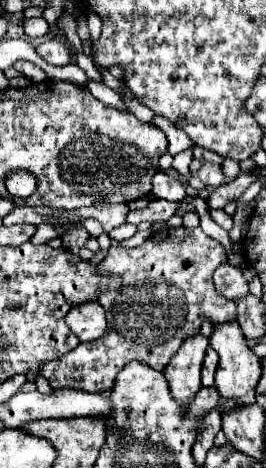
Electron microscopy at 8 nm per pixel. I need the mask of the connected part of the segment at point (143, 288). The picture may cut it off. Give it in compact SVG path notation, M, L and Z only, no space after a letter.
M166 228L156 234L152 234L142 246L124 250L120 246L112 246L108 250L108 256L100 262L102 274L118 274L122 276L120 290L102 294L98 302L106 310L108 328L104 336L100 336L94 342L78 344L76 350L60 356L58 360L46 362L40 366L40 374L50 382L50 386L56 390L60 386L76 386L78 390L110 390L114 386L116 374L132 360L144 362L154 370L164 370L168 364L168 358L176 354L176 350L182 346L182 342L188 336L200 334L202 322L210 320L212 324L222 322L234 322L236 320L236 304L228 302L226 298L220 298L216 294L212 284L214 270L226 262L226 250L220 242L210 238L202 232L202 228Z

